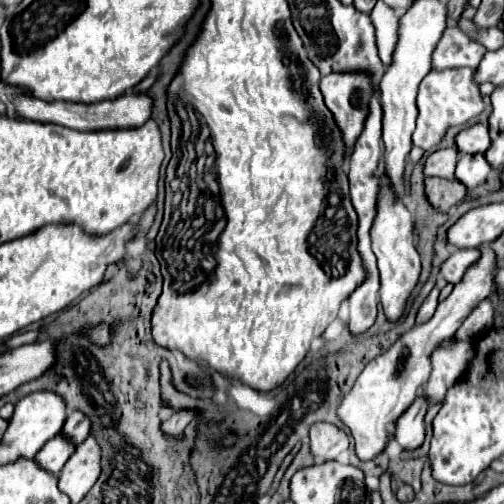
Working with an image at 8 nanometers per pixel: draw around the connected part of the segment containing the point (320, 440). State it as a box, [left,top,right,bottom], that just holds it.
[310,422,350,462]

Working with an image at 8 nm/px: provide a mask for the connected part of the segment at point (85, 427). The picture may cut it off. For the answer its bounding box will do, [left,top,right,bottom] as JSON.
[62,410,92,444]

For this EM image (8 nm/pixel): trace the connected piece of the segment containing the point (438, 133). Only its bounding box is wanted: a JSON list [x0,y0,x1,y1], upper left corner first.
[412,68,484,150]

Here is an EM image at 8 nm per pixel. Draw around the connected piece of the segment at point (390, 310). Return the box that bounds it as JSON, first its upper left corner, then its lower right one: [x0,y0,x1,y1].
[370,160,420,320]

